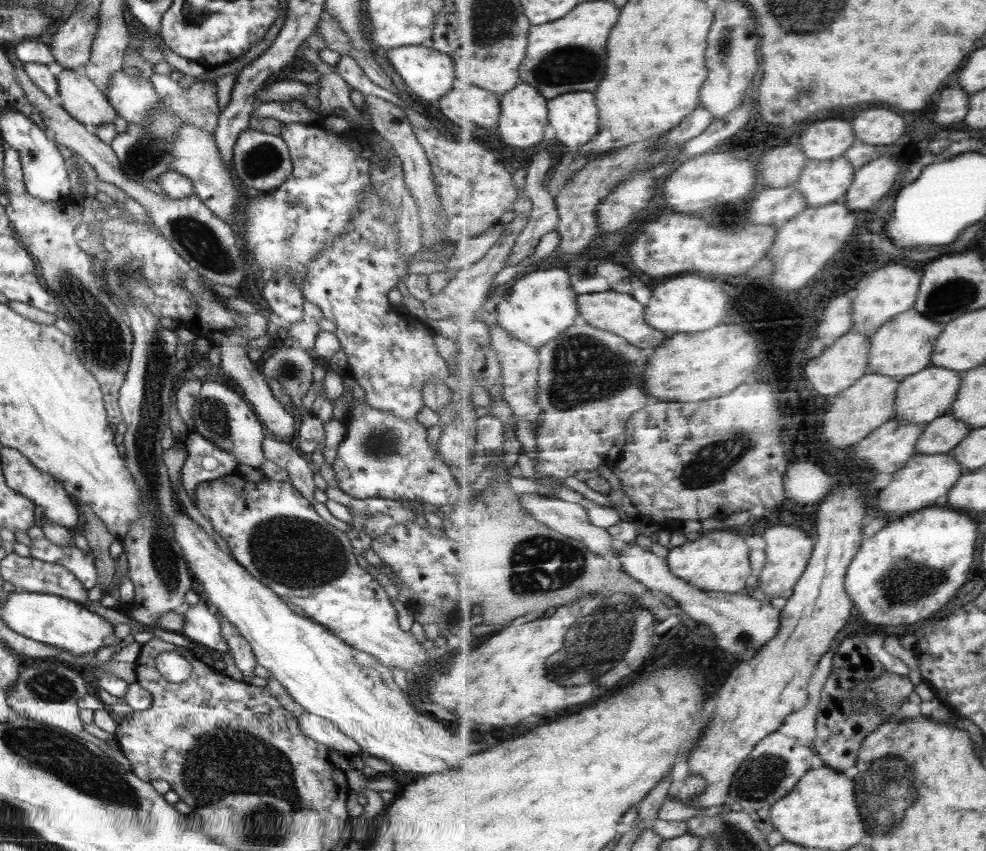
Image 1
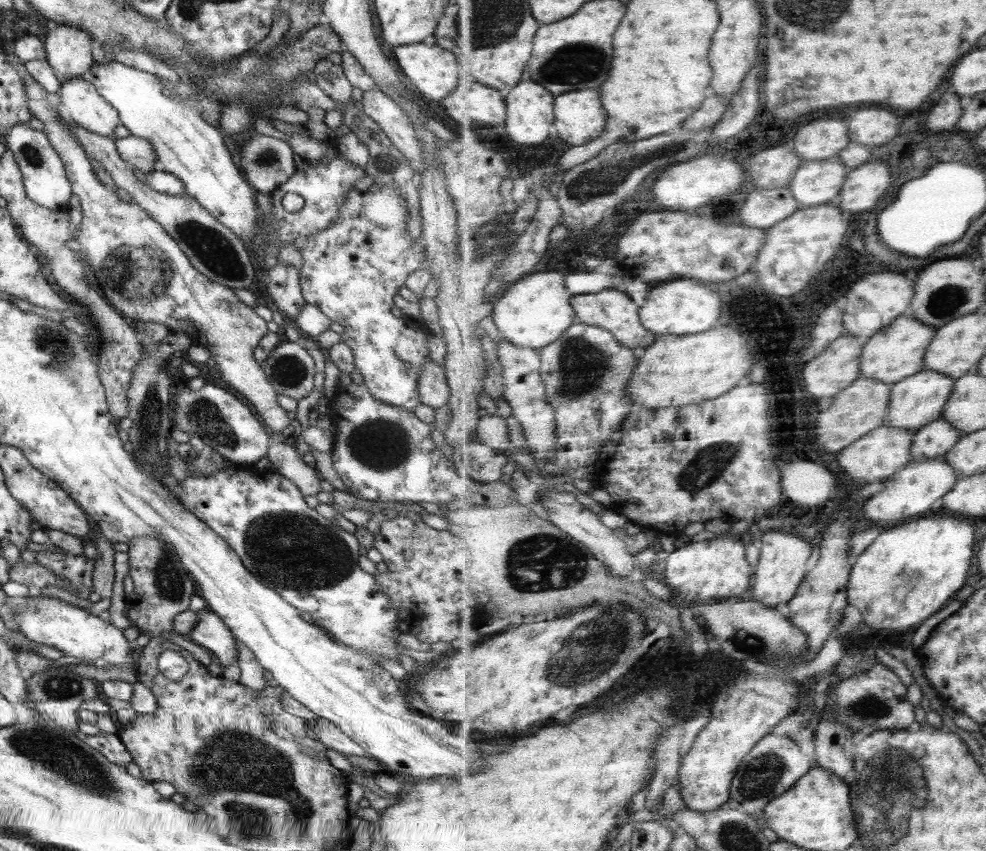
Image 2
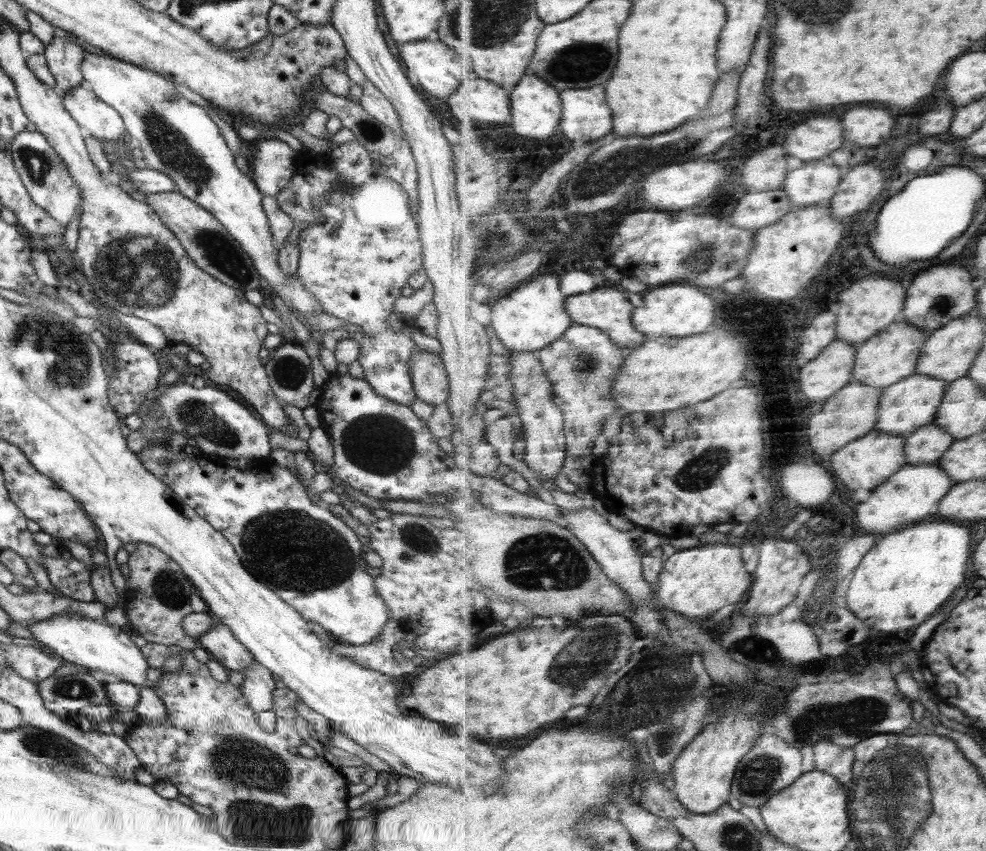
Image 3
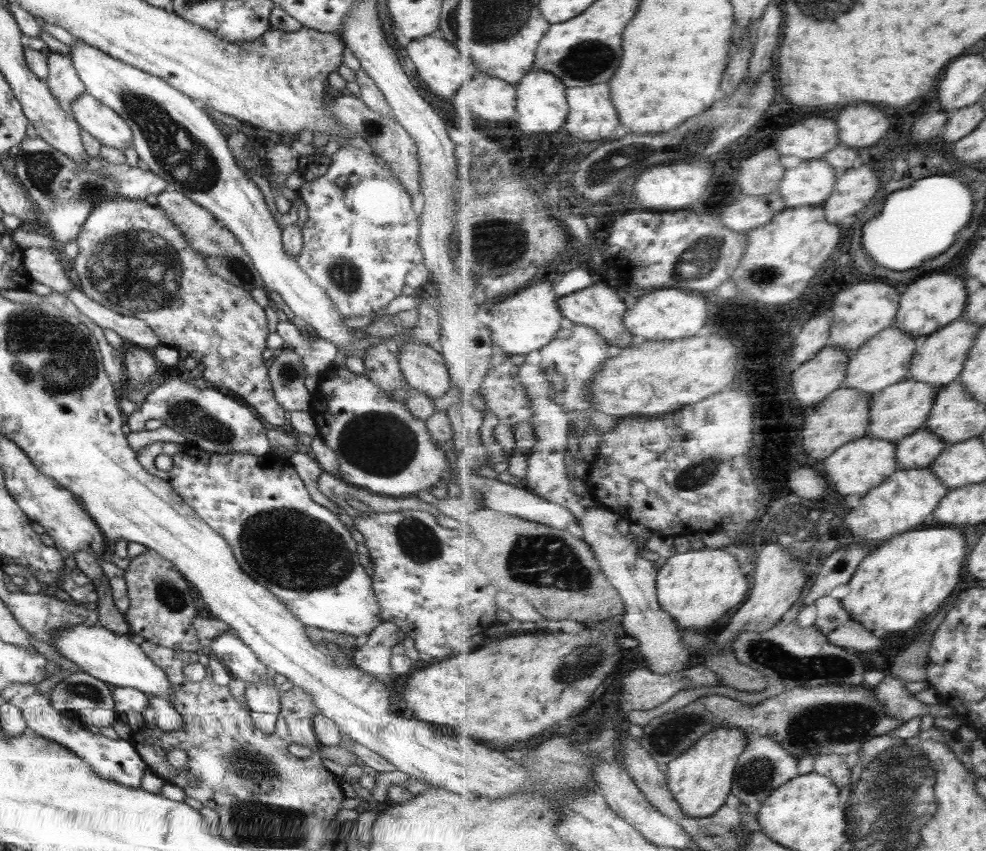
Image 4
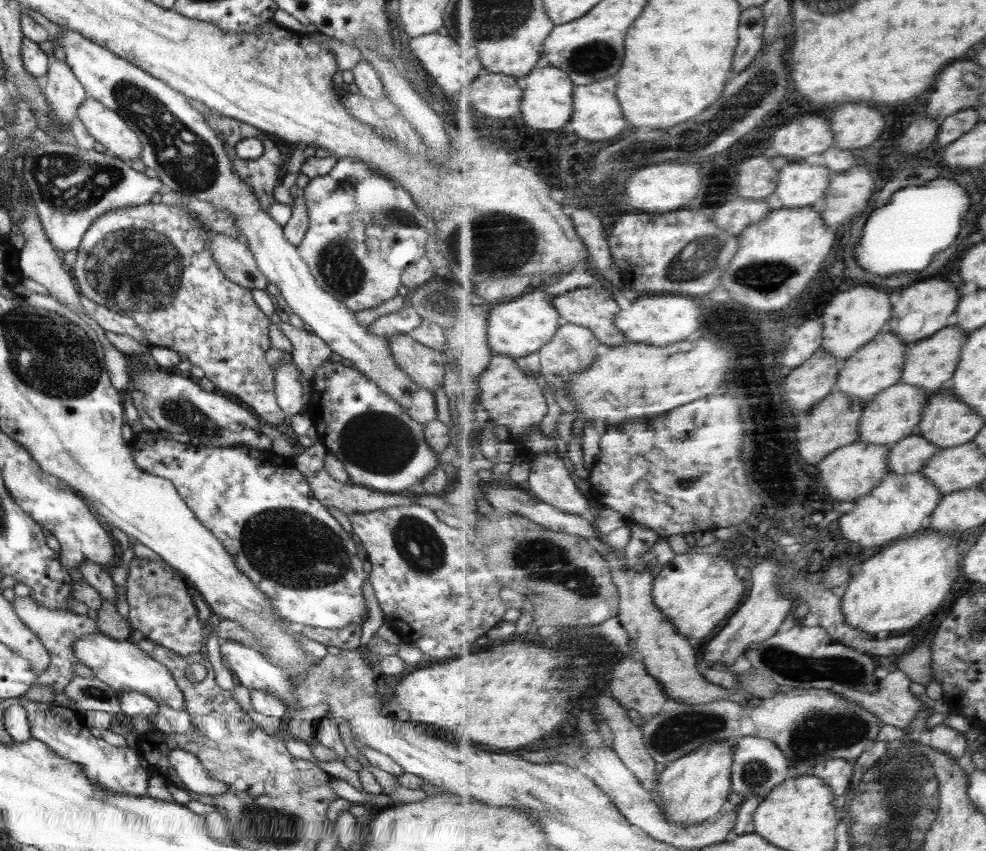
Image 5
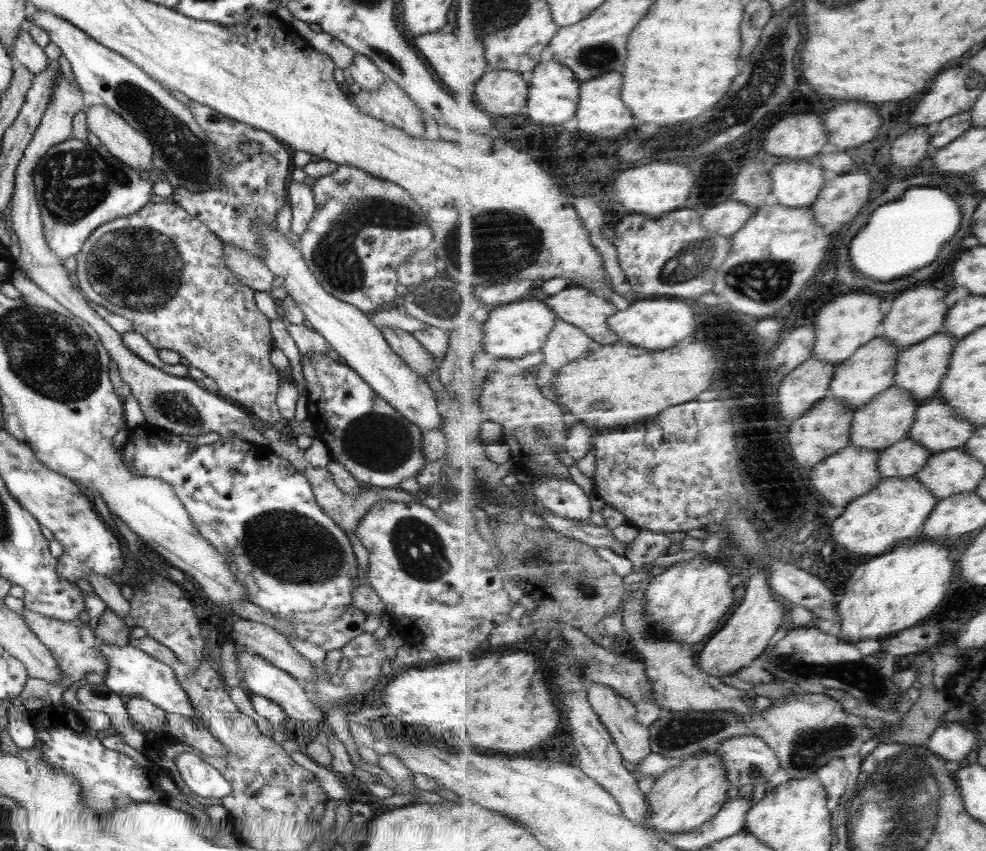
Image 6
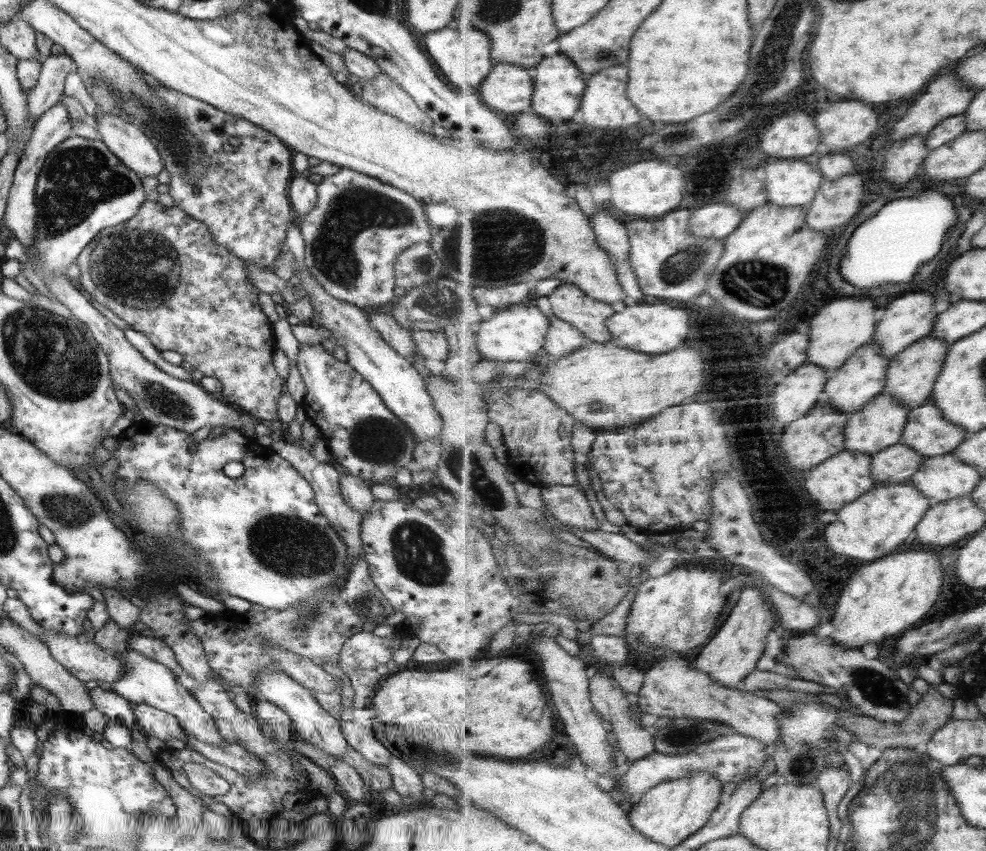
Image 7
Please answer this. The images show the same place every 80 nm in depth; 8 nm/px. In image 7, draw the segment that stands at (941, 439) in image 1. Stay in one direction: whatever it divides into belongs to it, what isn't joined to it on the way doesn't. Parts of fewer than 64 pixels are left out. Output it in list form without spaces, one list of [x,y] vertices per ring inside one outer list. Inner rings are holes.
[[[900,442],[873,457],[872,478],[876,484],[911,481],[923,468],[925,459],[912,445]]]

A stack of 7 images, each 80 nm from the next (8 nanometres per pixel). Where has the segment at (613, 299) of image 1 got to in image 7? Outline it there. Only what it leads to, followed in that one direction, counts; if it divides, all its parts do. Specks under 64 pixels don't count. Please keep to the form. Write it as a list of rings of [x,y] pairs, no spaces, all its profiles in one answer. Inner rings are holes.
[[[562,282],[547,299],[555,315],[575,325],[589,342],[610,343],[614,341],[607,321],[616,315],[613,304],[588,296],[580,285]]]

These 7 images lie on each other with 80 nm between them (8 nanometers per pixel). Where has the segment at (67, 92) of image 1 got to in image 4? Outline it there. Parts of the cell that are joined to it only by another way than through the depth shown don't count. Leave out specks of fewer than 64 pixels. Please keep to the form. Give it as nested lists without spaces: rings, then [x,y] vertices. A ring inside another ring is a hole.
[[[80,93],[69,106],[74,120],[104,146],[124,151],[133,145],[132,130],[123,118],[90,93]]]

